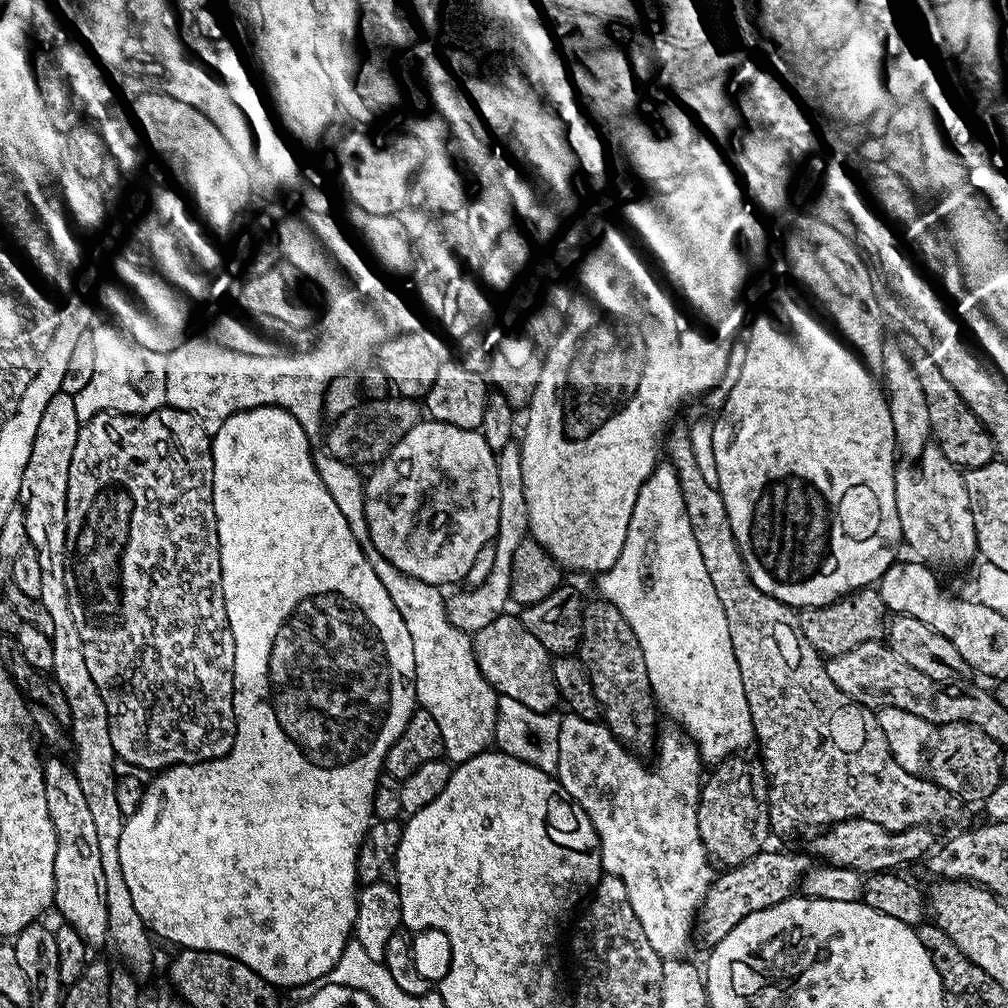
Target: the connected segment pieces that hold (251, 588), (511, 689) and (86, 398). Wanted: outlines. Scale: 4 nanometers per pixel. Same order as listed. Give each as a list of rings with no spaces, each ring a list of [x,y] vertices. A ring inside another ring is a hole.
[[[254,412],[244,416],[230,419],[220,427],[214,437],[212,446],[212,501],[216,511],[216,529],[220,539],[220,557],[224,567],[224,589],[226,590],[226,614],[228,615],[228,631],[232,637],[232,737],[226,747],[217,756],[204,756],[201,760],[168,760],[165,762],[153,762],[143,769],[144,774],[138,776],[136,781],[135,800],[130,810],[120,817],[120,829],[118,830],[118,858],[122,864],[122,878],[126,880],[126,890],[130,890],[130,899],[134,901],[134,910],[138,910],[138,918],[142,918],[144,927],[149,933],[165,936],[177,945],[189,944],[195,948],[209,948],[218,950],[238,962],[242,962],[250,970],[254,970],[262,979],[270,984],[275,984],[277,989],[304,988],[307,984],[319,985],[331,977],[332,972],[338,966],[348,949],[353,947],[356,935],[358,910],[360,909],[360,893],[362,883],[360,876],[362,870],[359,866],[360,846],[364,841],[364,831],[367,830],[372,820],[370,810],[370,798],[376,785],[377,778],[382,775],[384,759],[394,742],[402,738],[406,726],[410,722],[412,713],[417,711],[416,699],[416,675],[414,674],[414,646],[410,642],[410,634],[406,634],[406,622],[402,622],[402,614],[398,614],[398,606],[394,606],[394,598],[386,594],[386,586],[378,582],[378,574],[370,570],[370,565],[362,554],[360,544],[350,530],[350,522],[346,522],[342,510],[334,506],[334,498],[318,478],[318,470],[314,470],[310,456],[304,451],[304,444],[300,440],[298,430],[292,420],[287,420],[280,412]]]
[[[501,614],[482,630],[478,638],[481,664],[492,685],[509,704],[522,706],[535,716],[551,717],[556,707],[561,707],[562,701],[554,682],[554,657],[526,630],[523,619],[519,615],[507,616]]]
[[[109,316],[109,320],[101,319],[87,337],[94,361],[90,382],[72,397],[74,410],[81,418],[99,412],[149,412],[165,403],[165,357],[159,351],[142,350],[130,338],[130,330],[126,330],[120,317]]]

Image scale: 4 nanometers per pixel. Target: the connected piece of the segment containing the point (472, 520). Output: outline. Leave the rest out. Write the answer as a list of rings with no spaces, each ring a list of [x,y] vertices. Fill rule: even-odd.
[[[435,418],[413,419],[410,430],[394,442],[388,453],[367,469],[368,477],[360,480],[360,505],[366,538],[402,578],[423,588],[443,590],[461,583],[469,575],[471,563],[488,531],[497,527],[498,462],[486,450],[479,432],[442,422]]]

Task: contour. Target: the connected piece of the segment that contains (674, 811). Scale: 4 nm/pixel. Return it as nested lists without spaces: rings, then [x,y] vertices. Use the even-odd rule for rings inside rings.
[[[564,714],[556,720],[554,758],[550,771],[554,782],[558,782],[560,789],[578,802],[592,823],[592,831],[595,839],[600,839],[598,844],[604,857],[603,879],[622,890],[634,918],[642,922],[642,930],[646,930],[646,938],[653,944],[655,952],[664,960],[685,957],[691,949],[690,922],[694,905],[716,878],[706,862],[695,826],[697,806],[702,795],[701,773],[695,770],[637,770],[620,757],[599,727],[582,722],[571,714]]]

